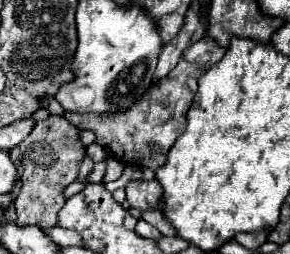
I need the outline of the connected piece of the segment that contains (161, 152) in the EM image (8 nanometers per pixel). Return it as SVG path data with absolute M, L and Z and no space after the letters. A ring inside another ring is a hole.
M201 38L199 42L195 42L193 46L189 46L179 64L155 86L149 88L149 92L145 92L145 96L129 110L123 114L67 114L65 120L73 122L73 126L77 128L87 128L93 130L97 136L97 142L105 148L109 148L113 152L113 156L121 162L127 164L137 164L137 166L145 166L151 170L157 170L165 158L169 148L173 146L173 142L181 136L181 132L185 130L185 114L193 102L193 96L197 92L197 80L199 76L209 68L209 64L215 64L227 50L221 48L213 38ZM183 102L183 108L181 106ZM183 120L183 122L179 122Z

